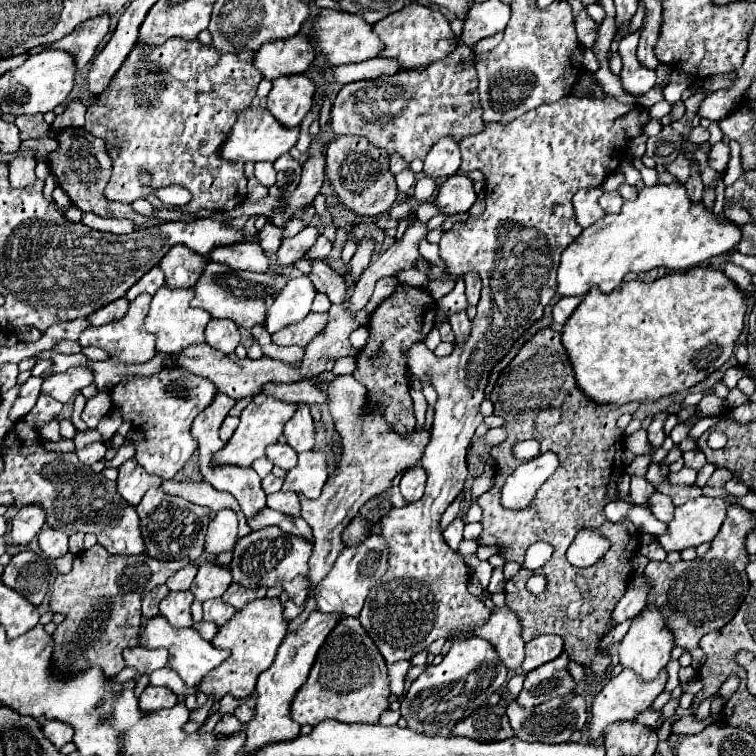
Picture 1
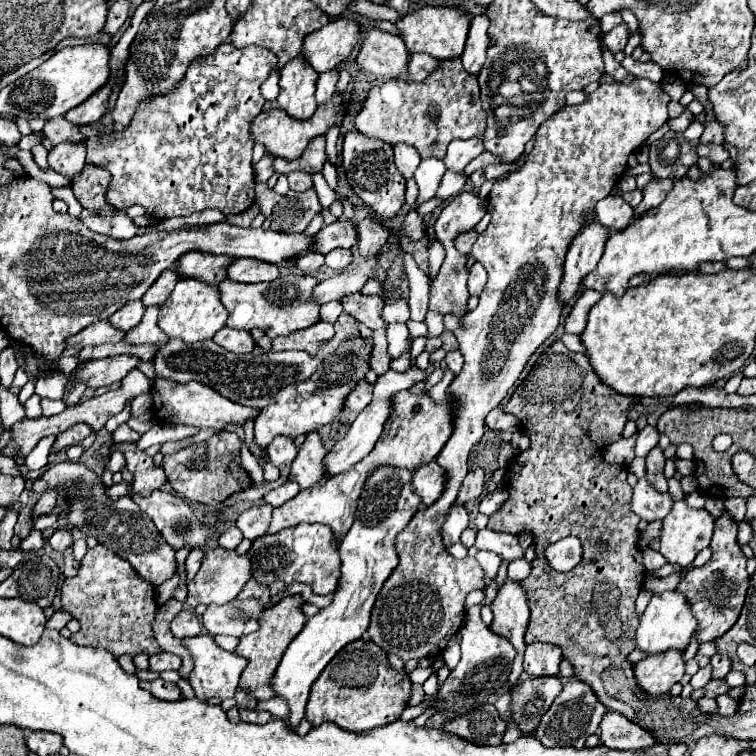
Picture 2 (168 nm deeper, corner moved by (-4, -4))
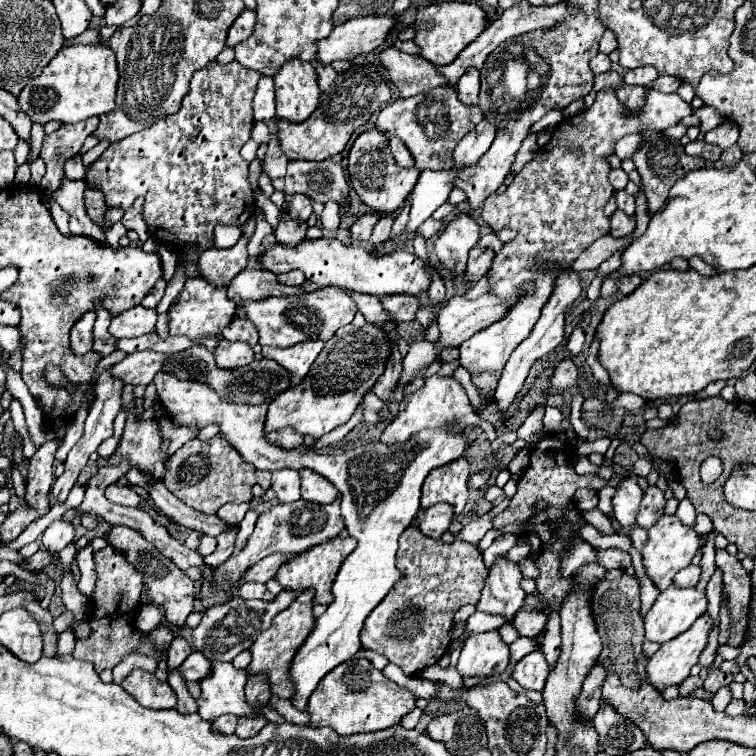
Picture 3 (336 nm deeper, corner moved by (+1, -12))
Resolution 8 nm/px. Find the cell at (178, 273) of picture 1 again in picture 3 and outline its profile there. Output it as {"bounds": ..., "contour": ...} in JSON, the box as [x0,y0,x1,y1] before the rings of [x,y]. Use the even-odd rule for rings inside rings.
{"bounds":[196,238,248,288],"contour":[[[240,238],[240,242],[234,248],[228,250],[208,248],[206,252],[202,252],[196,264],[200,276],[218,288],[228,286],[232,278],[248,266],[248,256],[244,256],[246,244],[248,240]]]}

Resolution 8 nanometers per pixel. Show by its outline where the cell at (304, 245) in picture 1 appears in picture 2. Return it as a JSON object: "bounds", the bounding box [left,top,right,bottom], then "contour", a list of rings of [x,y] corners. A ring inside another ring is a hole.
{"bounds":[313,220,357,254],"contour":[[[337,220],[323,226],[315,238],[313,248],[321,254],[329,254],[335,248],[351,248],[357,242],[357,224],[353,220]]]}

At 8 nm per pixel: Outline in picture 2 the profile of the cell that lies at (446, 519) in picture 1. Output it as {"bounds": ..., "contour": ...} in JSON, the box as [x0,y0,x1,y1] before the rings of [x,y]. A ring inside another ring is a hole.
{"bounds":[456,468,485,504],"contour":[[[479,468],[477,470],[469,470],[469,474],[465,476],[465,480],[461,484],[461,490],[459,490],[456,502],[465,504],[467,500],[481,496],[481,492],[483,492],[483,480],[485,480],[485,472],[483,470],[479,470]]]}

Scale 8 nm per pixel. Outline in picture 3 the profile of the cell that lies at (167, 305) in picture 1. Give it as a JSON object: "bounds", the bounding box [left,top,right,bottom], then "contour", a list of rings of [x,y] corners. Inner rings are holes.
{"bounds":[168,278,236,340],"contour":[[[188,278],[180,296],[172,302],[168,316],[170,336],[186,336],[190,340],[198,340],[200,336],[218,336],[226,324],[232,322],[236,304],[226,296],[226,288],[216,288],[204,278]]]}

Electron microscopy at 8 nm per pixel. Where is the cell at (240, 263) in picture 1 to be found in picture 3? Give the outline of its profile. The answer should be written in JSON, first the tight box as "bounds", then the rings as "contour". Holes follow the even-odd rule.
{"bounds":[228,268,302,304],"contour":[[[260,268],[242,270],[228,286],[228,296],[236,304],[242,304],[244,300],[262,300],[268,296],[290,296],[300,292],[302,292],[300,288],[286,286],[278,282],[272,272]]]}

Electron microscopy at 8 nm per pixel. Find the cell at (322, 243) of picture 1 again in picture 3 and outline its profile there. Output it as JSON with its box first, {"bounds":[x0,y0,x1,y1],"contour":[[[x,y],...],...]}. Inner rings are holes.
{"bounds":[278,270,306,286],"contour":[[[294,270],[294,272],[286,272],[286,274],[280,274],[280,276],[278,276],[278,280],[280,280],[282,284],[288,284],[288,286],[302,286],[302,284],[306,282],[306,276],[304,276],[302,272]]]}

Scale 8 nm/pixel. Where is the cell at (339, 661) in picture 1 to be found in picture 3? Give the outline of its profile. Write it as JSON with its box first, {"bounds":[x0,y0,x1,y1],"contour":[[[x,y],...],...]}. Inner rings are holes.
{"bounds":[306,658,416,736],"contour":[[[352,658],[338,664],[322,678],[318,688],[312,692],[306,710],[310,714],[310,726],[314,728],[330,726],[340,736],[352,736],[352,734],[376,732],[400,724],[402,716],[414,710],[414,706],[416,706],[416,698],[412,696],[412,692],[388,680],[382,674],[382,670],[376,670],[372,666],[370,660]]]}

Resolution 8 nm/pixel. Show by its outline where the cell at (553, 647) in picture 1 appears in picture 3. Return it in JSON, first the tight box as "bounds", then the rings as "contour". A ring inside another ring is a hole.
{"bounds":[512,650,550,690],"contour":[[[534,650],[530,652],[528,656],[524,656],[514,672],[512,672],[512,678],[524,686],[524,688],[530,688],[530,690],[542,690],[544,684],[546,684],[546,678],[548,678],[548,672],[550,672],[550,666],[542,654],[542,650]]]}

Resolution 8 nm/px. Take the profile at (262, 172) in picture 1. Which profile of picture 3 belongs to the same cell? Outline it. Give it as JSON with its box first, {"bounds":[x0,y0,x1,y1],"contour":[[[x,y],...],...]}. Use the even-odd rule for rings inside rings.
{"bounds":[284,160,348,204],"contour":[[[302,160],[288,162],[284,180],[284,194],[300,192],[322,204],[326,204],[328,200],[340,202],[342,196],[348,196],[348,182],[342,166],[332,160],[318,164],[306,164]]]}

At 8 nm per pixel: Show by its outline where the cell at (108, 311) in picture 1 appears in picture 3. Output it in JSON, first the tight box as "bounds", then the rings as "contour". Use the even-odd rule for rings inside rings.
{"bounds":[108,306,156,338],"contour":[[[136,306],[114,316],[108,332],[114,338],[136,338],[152,332],[154,326],[156,326],[156,310]]]}

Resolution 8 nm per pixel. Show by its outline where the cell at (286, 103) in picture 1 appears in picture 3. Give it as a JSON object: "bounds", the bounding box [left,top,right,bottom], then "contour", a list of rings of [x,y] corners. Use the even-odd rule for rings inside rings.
{"bounds":[274,60,318,122],"contour":[[[288,60],[274,74],[276,84],[276,116],[290,122],[304,122],[318,106],[316,70],[310,62]]]}

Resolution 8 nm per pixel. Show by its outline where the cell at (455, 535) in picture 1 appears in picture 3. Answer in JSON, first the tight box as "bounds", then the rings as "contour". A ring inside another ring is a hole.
{"bounds":[418,504,454,540],"contour":[[[436,504],[434,508],[426,508],[418,512],[418,528],[422,534],[440,540],[444,532],[448,532],[452,520],[454,520],[454,506],[450,504]]]}

